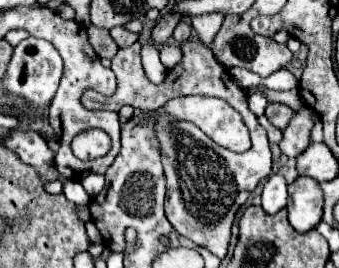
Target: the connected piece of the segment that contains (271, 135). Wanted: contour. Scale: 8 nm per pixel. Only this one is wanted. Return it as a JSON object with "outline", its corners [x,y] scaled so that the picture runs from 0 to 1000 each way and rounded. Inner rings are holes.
{"outline":[[[770,433],[764,440],[764,463],[788,485],[788,515],[794,515],[794,530],[805,530],[805,537],[823,537],[829,530],[829,507],[835,507],[835,493],[823,485],[823,478],[811,478],[782,433]]]}

